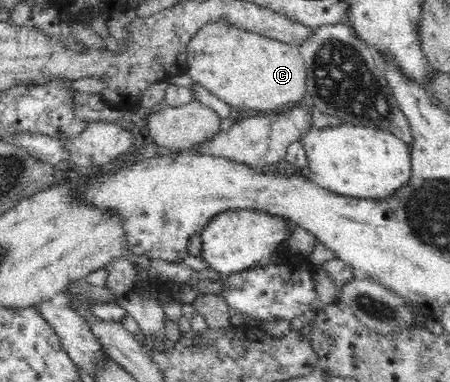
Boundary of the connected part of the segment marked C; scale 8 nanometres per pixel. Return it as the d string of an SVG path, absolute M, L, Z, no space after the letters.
M226 21L206 23L188 42L187 73L231 107L260 110L298 103L307 87L307 71L298 46L237 29Z

